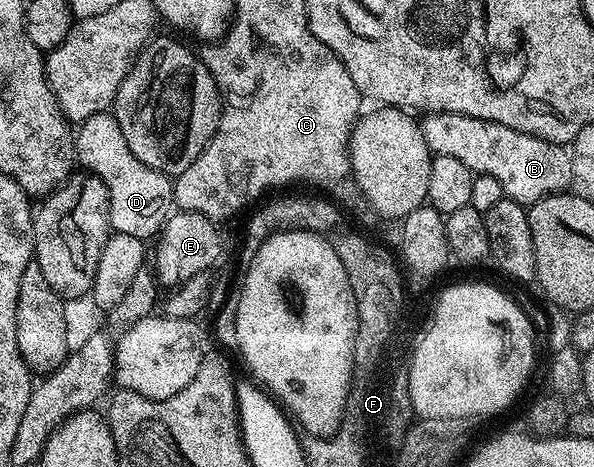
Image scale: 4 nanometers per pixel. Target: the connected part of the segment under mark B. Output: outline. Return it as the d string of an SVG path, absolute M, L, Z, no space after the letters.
M432 112L421 117L420 127L434 156L457 158L476 174L492 174L504 186L507 197L521 204L529 206L545 196L567 191L572 182L572 158L563 145L512 130L512 126L464 114Z

